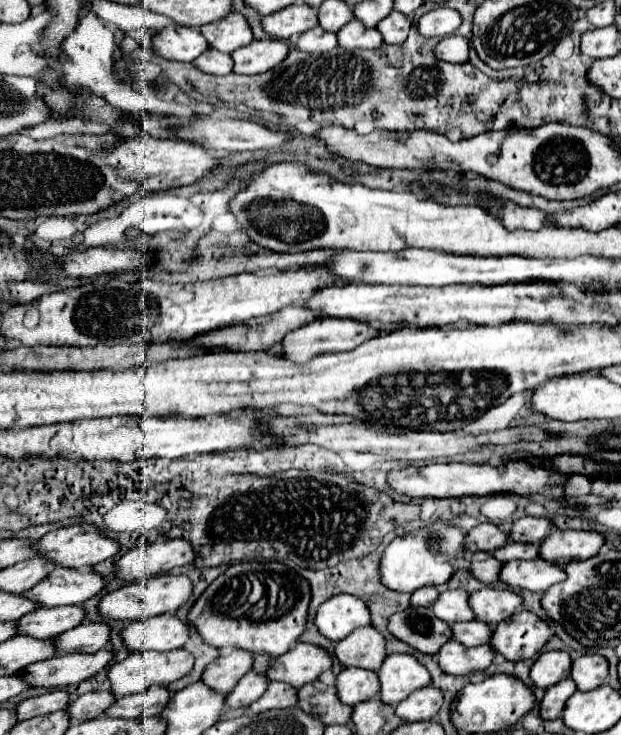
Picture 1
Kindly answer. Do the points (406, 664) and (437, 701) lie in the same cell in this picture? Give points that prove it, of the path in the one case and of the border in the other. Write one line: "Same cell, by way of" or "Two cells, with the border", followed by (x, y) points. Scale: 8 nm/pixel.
Two cells, with the border (396, 706), (403, 699), (411, 696), (411, 693), (431, 684)

